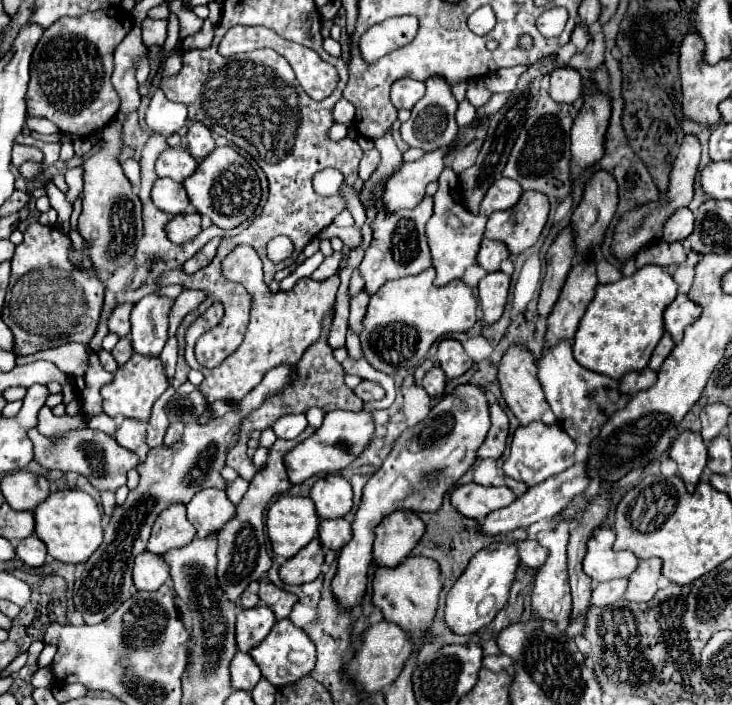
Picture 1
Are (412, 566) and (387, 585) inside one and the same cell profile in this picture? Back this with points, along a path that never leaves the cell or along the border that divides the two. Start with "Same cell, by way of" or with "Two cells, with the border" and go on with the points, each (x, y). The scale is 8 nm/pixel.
Same cell, by way of (399, 576)

